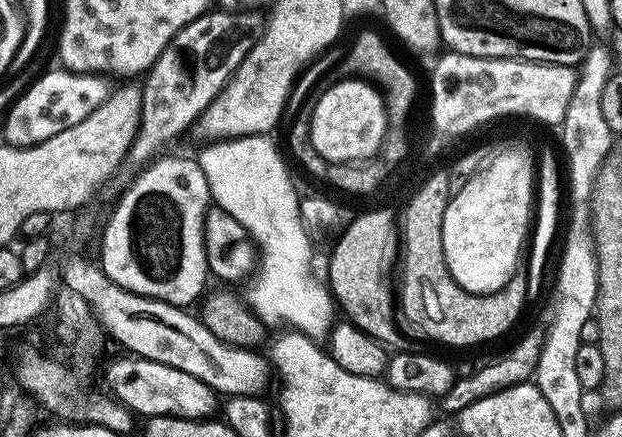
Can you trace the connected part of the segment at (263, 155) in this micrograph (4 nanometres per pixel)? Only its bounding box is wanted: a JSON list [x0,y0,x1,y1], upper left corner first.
[198,135,334,339]

